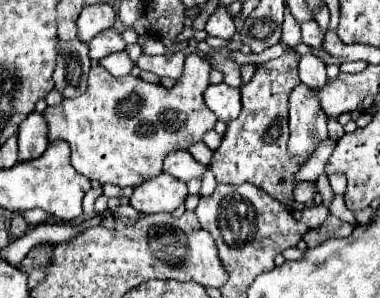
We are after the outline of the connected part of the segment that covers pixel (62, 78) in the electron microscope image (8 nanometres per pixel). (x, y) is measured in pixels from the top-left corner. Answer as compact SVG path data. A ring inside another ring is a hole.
M57 40L59 58L53 72L55 88L65 98L77 98L87 90L87 74L89 74L89 56L87 44L83 42L61 42Z

